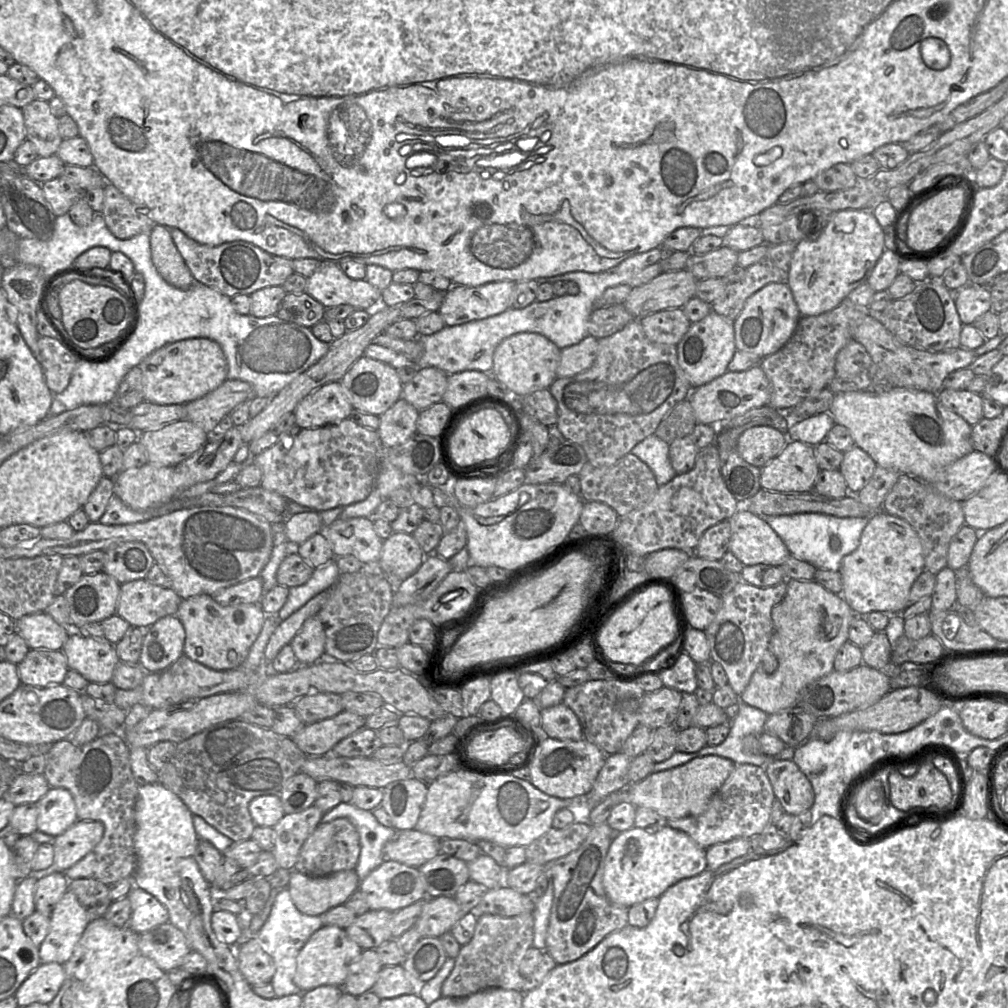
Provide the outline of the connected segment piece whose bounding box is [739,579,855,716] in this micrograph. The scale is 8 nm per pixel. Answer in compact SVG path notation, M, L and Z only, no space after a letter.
M787 580L787 592L783 600L776 605L771 612L773 622L773 634L769 643L769 651L775 655L778 660L778 667L773 673L766 673L761 666L758 666L754 671L749 684L739 696L741 702L746 703L752 707L758 708L764 711L768 716L792 709L799 704L799 699L802 691L811 683L819 678L829 674L834 670L834 659L839 648L848 641L848 630L851 619L855 616L845 599L840 594L834 594L826 590L822 585L818 584L814 580Z

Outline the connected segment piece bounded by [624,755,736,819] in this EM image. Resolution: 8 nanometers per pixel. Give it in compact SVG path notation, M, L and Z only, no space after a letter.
M706 755L664 771L653 772L645 779L630 783L628 801L636 807L653 809L666 819L680 819L703 813L725 780L734 771L736 764L730 759Z

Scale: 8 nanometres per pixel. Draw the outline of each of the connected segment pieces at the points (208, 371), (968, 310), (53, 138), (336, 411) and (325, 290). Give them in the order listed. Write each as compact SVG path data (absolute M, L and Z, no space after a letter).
M208 338L167 344L142 360L144 400L161 405L187 404L214 391L227 380L228 364L221 346Z
M968 283L954 293L954 301L962 325L972 324L979 316L991 310L990 290Z
M36 98L22 111L26 139L35 145L38 156L56 155L63 138L59 131L59 118L52 113L49 101Z
M330 382L299 402L295 424L302 429L320 428L349 418L353 410L341 383Z
M322 262L307 279L306 293L326 309L347 304L356 309L373 310L381 304L382 291L366 279L348 277L337 262Z

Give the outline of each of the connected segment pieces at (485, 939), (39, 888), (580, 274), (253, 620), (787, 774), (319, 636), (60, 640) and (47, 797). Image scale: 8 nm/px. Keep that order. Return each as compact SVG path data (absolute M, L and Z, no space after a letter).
M523 913L505 917L492 914L477 914L477 922L471 940L461 946L455 958L454 967L442 985L443 997L467 997L488 988L502 988L521 991L524 977L519 972L519 965L534 938L534 917L532 913Z
M54 872L37 880L34 892L35 911L50 916L55 905L69 889L64 872Z
M655 247L646 252L628 257L618 265L603 272L574 271L538 278L536 281L539 285L542 283L554 284L557 281L574 281L579 287L579 292L577 295L555 296L545 302L535 301L522 309L510 307L495 316L461 325L445 326L442 330L432 335L418 336L417 338L423 345L423 354L417 361L417 368L435 367L448 374L469 370L491 373L496 347L506 338L523 332L539 333L552 341L561 350L578 344L589 335L588 321L594 310L594 303L602 294L608 288L626 284L630 278L644 268L660 260L661 248Z
M208 594L182 599L175 616L183 624L186 633L183 654L215 671L227 671L238 668L246 660L253 643L260 634L266 615L260 604L222 606Z
M771 759L764 768L775 798L786 813L797 816L808 811L814 802L814 791L805 774L792 760Z
M318 615L309 617L291 641L298 664L311 665L325 657L325 631Z
M45 611L25 615L16 621L16 633L24 639L30 649L63 649L70 628L57 623Z
M50 787L36 805L37 830L53 837L65 832L78 820L74 799L64 788Z

